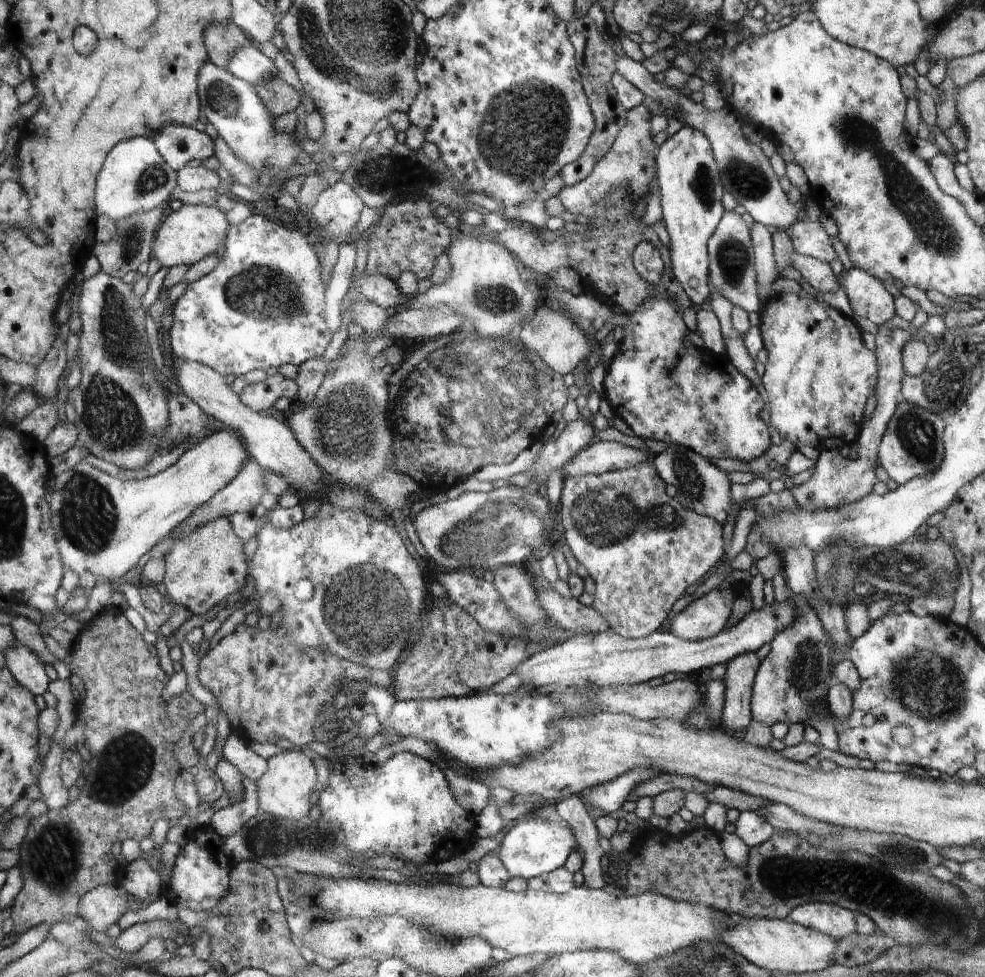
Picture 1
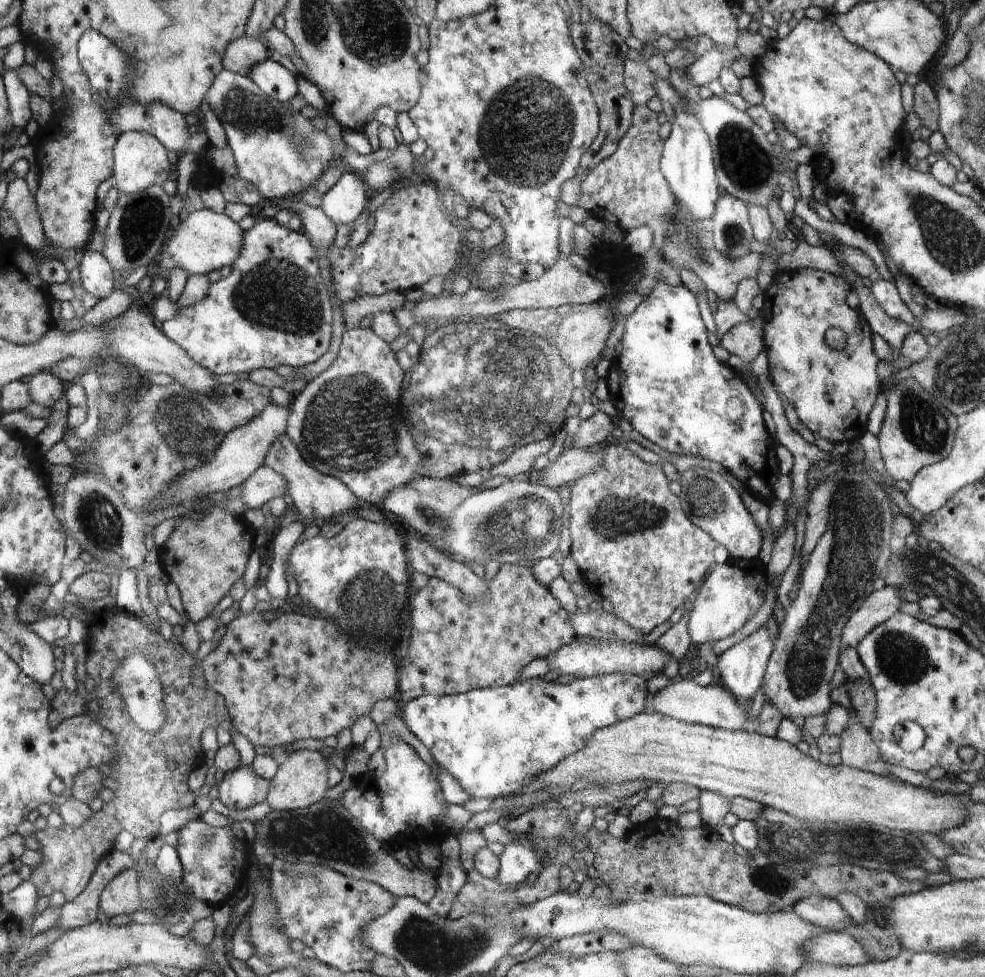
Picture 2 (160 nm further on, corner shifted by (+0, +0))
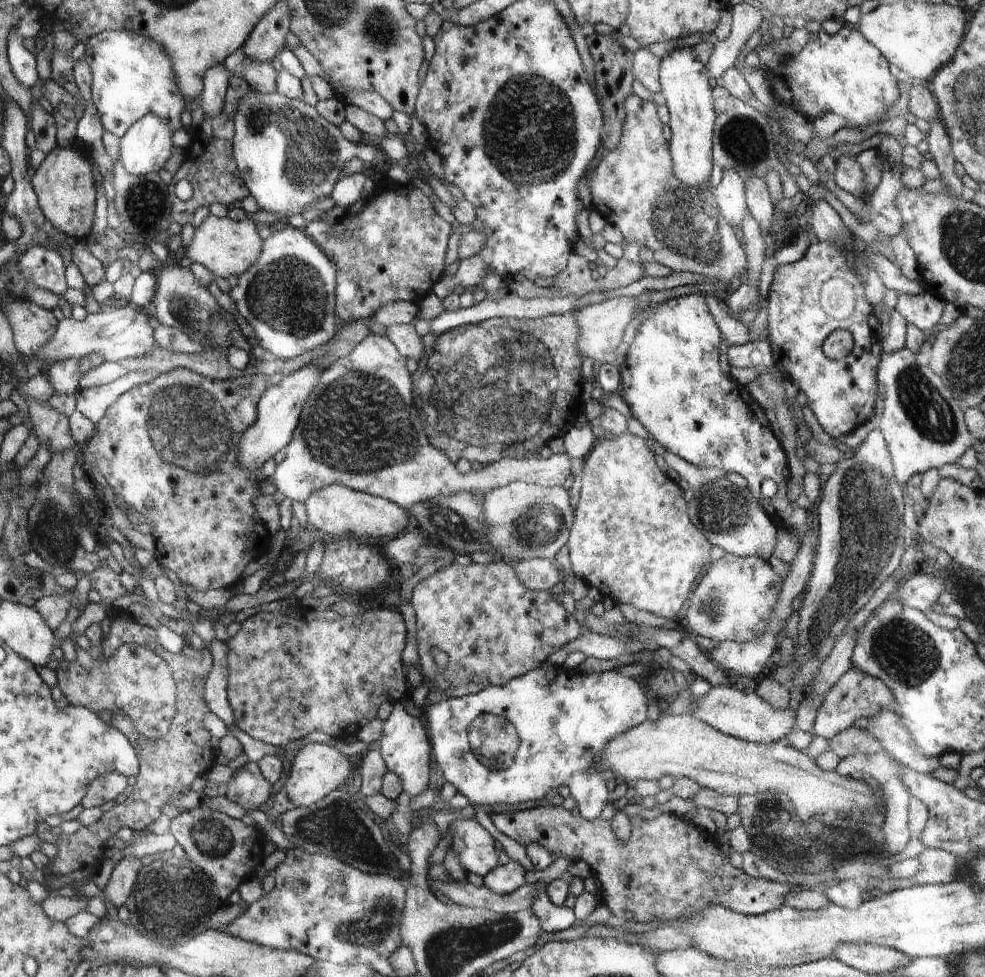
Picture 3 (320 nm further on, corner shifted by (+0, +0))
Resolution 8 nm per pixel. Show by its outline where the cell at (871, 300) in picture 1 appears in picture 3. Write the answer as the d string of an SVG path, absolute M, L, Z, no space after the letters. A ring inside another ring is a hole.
M926 290L918 295L898 293L898 303L893 310L899 311L907 324L914 324L928 336L934 328L939 328L943 308L944 302Z

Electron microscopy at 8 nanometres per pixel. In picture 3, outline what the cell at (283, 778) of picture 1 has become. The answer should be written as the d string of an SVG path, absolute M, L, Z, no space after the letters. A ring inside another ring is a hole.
M306 744L294 754L290 774L285 784L287 798L296 807L310 806L314 802L325 799L332 790L340 788L352 772L354 772L354 766L350 758L344 756L338 748L328 744Z

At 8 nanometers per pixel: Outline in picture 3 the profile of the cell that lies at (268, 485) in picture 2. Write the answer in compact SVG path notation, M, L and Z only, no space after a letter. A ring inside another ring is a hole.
M369 333L348 356L338 358L334 361L332 366L329 366L325 372L320 376L320 382L314 386L314 391L310 392L308 400L306 400L305 408L302 408L301 423L298 424L296 431L293 433L292 442L288 445L286 449L286 454L284 460L278 463L276 466L276 472L272 475L272 482L275 485L276 490L282 493L291 502L301 502L304 503L308 500L310 494L318 492L320 488L328 486L328 484L342 484L347 488L360 491L362 493L367 493L378 498L384 498L388 502L394 502L398 504L401 508L408 510L412 504L416 502L426 502L426 500L432 500L440 494L444 496L452 496L452 494L458 494L458 492L482 492L482 495L496 490L496 488L506 486L506 484L511 484L516 481L521 481L524 483L533 483L536 485L541 485L542 487L554 487L562 486L566 482L568 476L572 474L572 458L564 452L564 454L552 454L550 457L540 457L538 454L531 457L519 456L519 457L508 457L494 462L494 464L484 465L480 470L471 470L468 474L460 474L456 469L455 464L450 460L446 453L434 446L430 446L429 440L426 440L426 436L422 434L422 422L418 420L418 414L414 410L413 401L413 380L410 380L410 374L406 370L406 358L402 356L401 352L396 350L397 346L393 344L392 341L388 340L386 337L378 336L377 334Z

